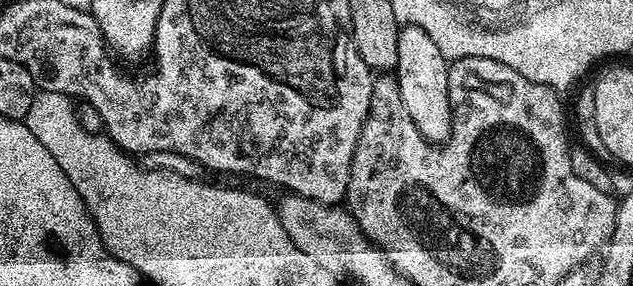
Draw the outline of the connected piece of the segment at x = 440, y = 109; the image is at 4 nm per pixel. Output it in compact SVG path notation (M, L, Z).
M401 25L396 32L396 43L398 56L394 63L394 77L402 104L425 140L443 144L452 134L452 105L448 99L449 59L438 52L438 44L434 44L434 40L417 26Z

